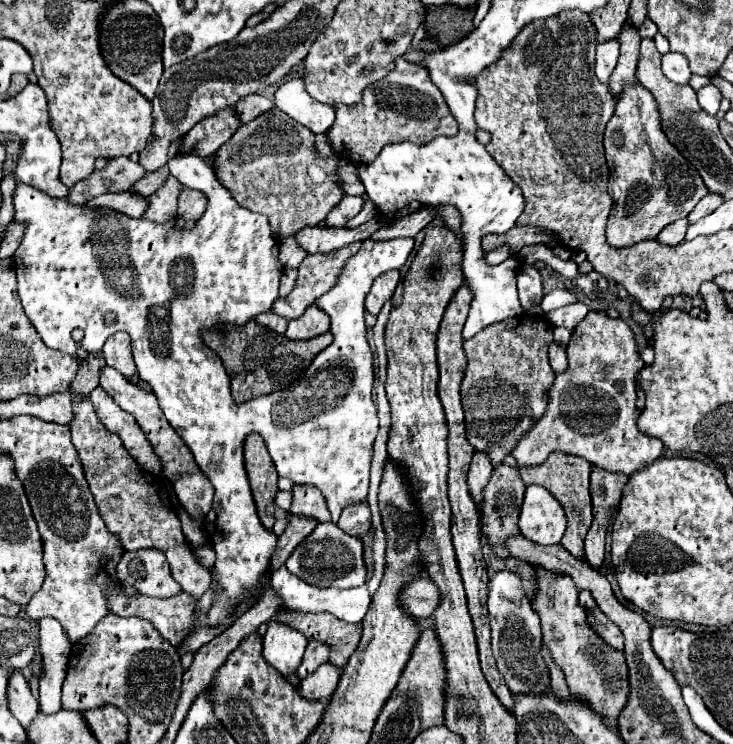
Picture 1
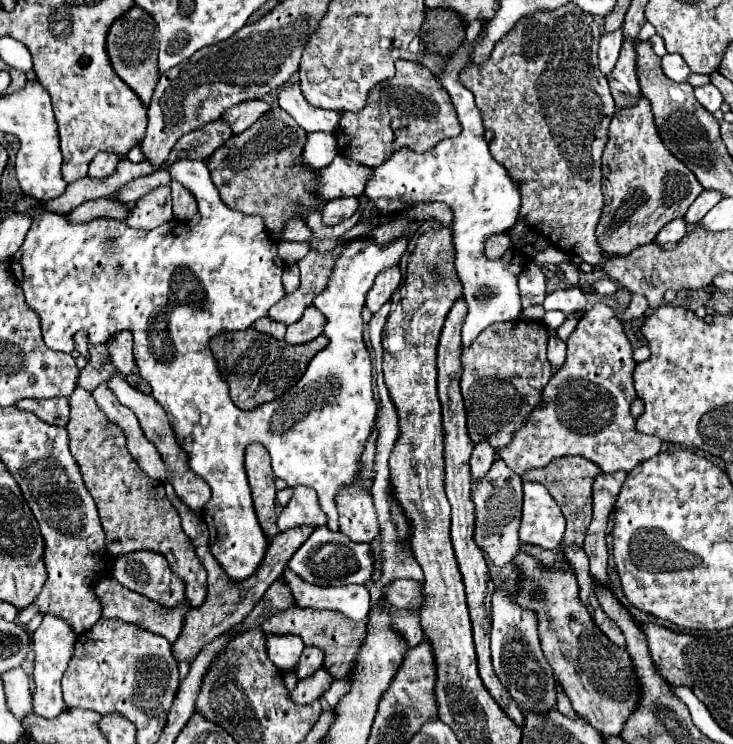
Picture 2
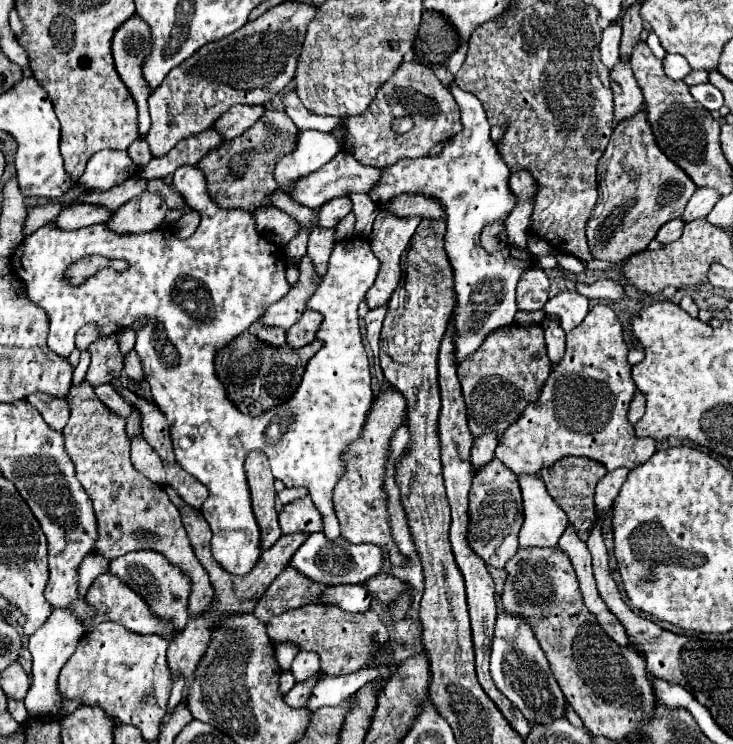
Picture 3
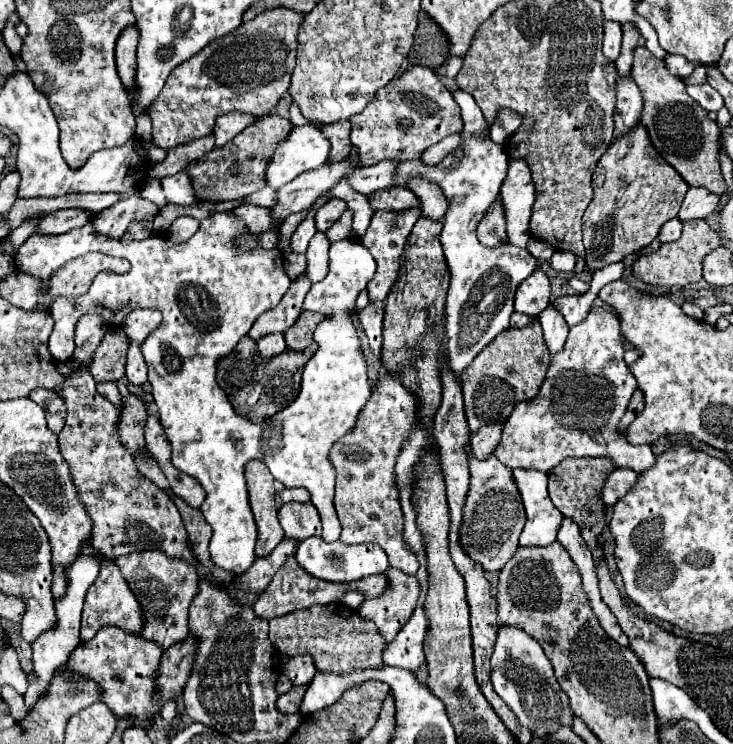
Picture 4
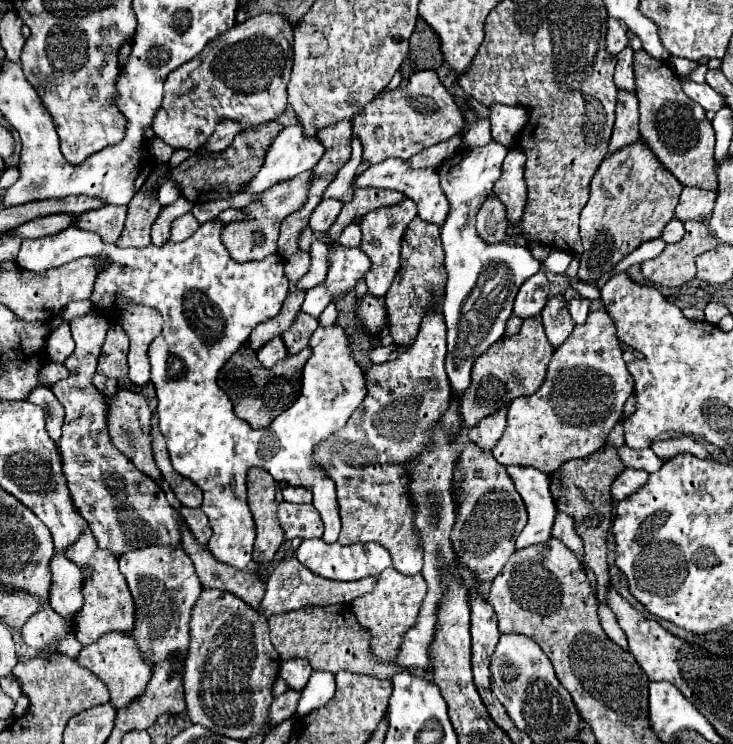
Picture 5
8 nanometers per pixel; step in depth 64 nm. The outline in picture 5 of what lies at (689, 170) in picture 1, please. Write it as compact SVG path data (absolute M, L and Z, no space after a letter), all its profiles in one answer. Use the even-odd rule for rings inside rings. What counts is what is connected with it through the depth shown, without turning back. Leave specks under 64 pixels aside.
M642 138L636 140L632 148L608 154L590 182L590 200L580 214L584 252L580 256L578 278L594 284L600 274L608 272L640 244L660 238L664 226L674 218L676 200L680 200L682 188L684 186L676 176L660 166L656 154Z

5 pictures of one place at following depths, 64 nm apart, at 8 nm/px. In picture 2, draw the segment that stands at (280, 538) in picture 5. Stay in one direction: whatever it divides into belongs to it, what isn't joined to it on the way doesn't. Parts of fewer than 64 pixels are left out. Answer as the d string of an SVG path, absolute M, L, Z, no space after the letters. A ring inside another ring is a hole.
M250 444L246 448L246 474L252 488L254 508L260 520L264 534L272 540L278 534L276 528L276 486L274 486L274 472L270 466L268 450L262 444Z

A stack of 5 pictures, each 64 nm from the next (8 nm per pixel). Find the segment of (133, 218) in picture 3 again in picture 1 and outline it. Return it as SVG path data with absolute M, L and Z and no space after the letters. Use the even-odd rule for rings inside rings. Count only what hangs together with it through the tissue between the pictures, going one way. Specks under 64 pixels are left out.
M170 176L166 180L166 184L162 188L158 188L148 200L150 200L150 208L146 210L146 214L142 218L146 220L154 220L158 224L162 222L168 222L172 218L176 218L176 204L178 204L178 198L180 198L180 192L182 192L182 184Z

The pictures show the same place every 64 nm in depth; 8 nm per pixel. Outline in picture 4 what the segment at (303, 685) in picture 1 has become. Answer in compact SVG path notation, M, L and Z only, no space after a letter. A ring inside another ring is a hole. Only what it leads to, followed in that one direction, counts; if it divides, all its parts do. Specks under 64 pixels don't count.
M294 686L290 692L286 692L278 698L278 708L282 712L298 712L306 690L308 690L308 686Z

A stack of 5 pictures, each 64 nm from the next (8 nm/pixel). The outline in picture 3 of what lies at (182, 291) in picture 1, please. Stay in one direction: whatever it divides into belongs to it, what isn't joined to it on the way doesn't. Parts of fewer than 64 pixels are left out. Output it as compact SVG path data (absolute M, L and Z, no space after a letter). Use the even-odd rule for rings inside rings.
M184 164L184 168L174 172L172 184L176 192L184 196L186 202L202 216L198 230L190 238L180 240L170 228L156 228L148 234L116 236L116 232L108 232L106 224L94 224L80 230L60 230L54 222L48 222L44 228L32 232L32 236L26 236L24 242L16 248L12 270L16 278L26 286L28 300L46 312L50 322L48 348L60 356L70 356L74 350L74 334L84 324L96 324L100 338L104 338L116 334L122 328L130 328L138 320L144 320L136 330L136 352L142 360L144 380L152 388L154 404L168 418L176 460L188 474L198 478L210 490L208 502L202 504L202 514L212 528L212 556L226 572L244 576L256 566L256 560L262 552L260 528L254 518L244 472L244 458L254 448L260 448L268 456L274 478L280 478L286 486L304 486L310 492L316 508L320 508L324 518L324 534L330 540L340 536L338 518L332 506L332 490L340 476L346 472L342 452L346 452L346 446L352 444L352 440L360 438L364 420L368 418L374 402L368 356L360 336L358 304L374 284L382 262L372 252L368 238L352 236L336 242L328 262L328 284L322 284L324 322L320 324L318 338L324 342L324 346L310 358L301 383L290 400L270 408L268 412L262 412L260 416L246 416L228 400L224 386L214 372L214 352L216 348L222 348L238 334L248 330L252 322L260 320L260 316L290 290L284 274L286 258L280 252L280 246L268 242L256 230L256 220L252 214L248 216L248 212L224 210L212 200L204 172L200 172L200 168ZM88 256L106 256L108 260L124 258L128 268L122 272L108 266L90 276L86 282L74 286L68 282L66 272L74 262ZM328 586L326 592L322 592L322 596L318 598L318 602L340 606L350 614L364 614L370 608L372 598L364 590L364 586L336 586L336 588ZM280 642L280 644L274 644L274 656L280 664L282 670L290 670L292 666L292 660L296 658L300 650L296 648L296 644L290 644L290 642Z

